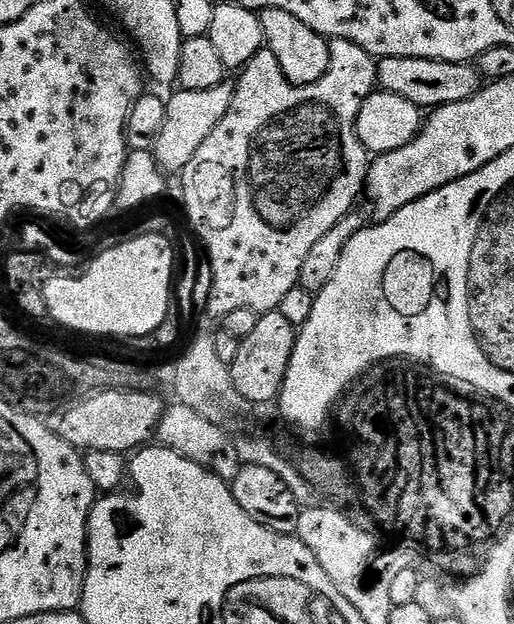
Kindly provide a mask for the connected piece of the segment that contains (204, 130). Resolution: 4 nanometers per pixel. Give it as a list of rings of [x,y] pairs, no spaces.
[[[226,80],[218,84],[218,88],[206,88],[203,92],[177,89],[176,95],[167,99],[166,124],[162,126],[162,136],[158,136],[158,144],[154,151],[161,170],[165,172],[184,171],[186,164],[190,164],[194,152],[202,148],[206,136],[210,136],[210,132],[214,132],[214,128],[222,124],[222,116],[230,112],[230,104],[234,100],[235,91],[235,85]]]

